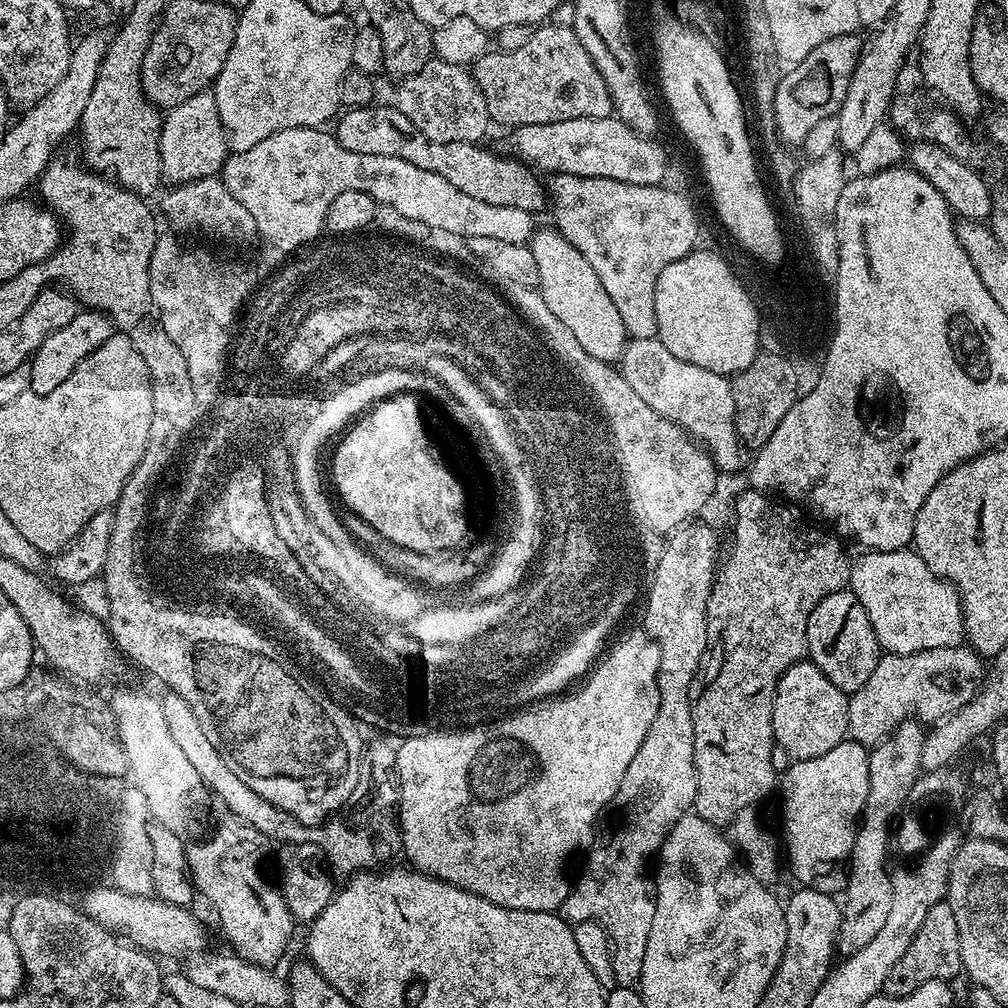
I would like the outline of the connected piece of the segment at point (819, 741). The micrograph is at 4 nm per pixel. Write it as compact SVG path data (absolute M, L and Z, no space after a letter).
M808 658L792 664L776 684L772 707L772 739L793 761L818 758L848 736L849 695L834 686Z

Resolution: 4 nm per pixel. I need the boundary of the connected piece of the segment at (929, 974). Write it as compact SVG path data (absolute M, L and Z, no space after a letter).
M943 899L934 906L930 906L930 914L926 914L926 919L922 921L922 926L918 926L918 934L914 934L910 946L906 946L906 954L902 954L902 958L898 958L898 962L894 962L882 992L886 996L914 994L914 990L918 990L918 986L922 986L926 982L934 982L935 980L952 982L955 981L956 975L958 977L961 975L961 972L962 958L960 957L960 943L958 942L958 922L954 918L954 910L950 910L947 899Z

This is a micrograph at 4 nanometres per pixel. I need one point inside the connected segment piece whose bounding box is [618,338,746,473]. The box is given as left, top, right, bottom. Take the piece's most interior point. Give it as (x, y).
(701, 402)

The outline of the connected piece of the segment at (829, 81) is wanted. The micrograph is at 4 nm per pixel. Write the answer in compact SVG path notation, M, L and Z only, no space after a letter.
M853 34L830 38L830 42L814 46L814 50L806 54L803 62L781 75L777 97L774 98L777 134L781 141L796 146L803 145L814 126L818 126L823 119L835 117L839 112L840 103L846 98L846 90L850 86L850 78L860 60L862 43L858 37L859 35Z

